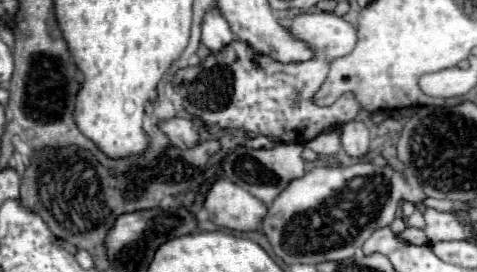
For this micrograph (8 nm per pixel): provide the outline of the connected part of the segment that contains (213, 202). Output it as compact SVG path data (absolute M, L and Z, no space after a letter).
M226 178L212 184L204 208L214 224L238 232L258 230L262 218L268 214L268 206L262 200L254 198L250 192Z

